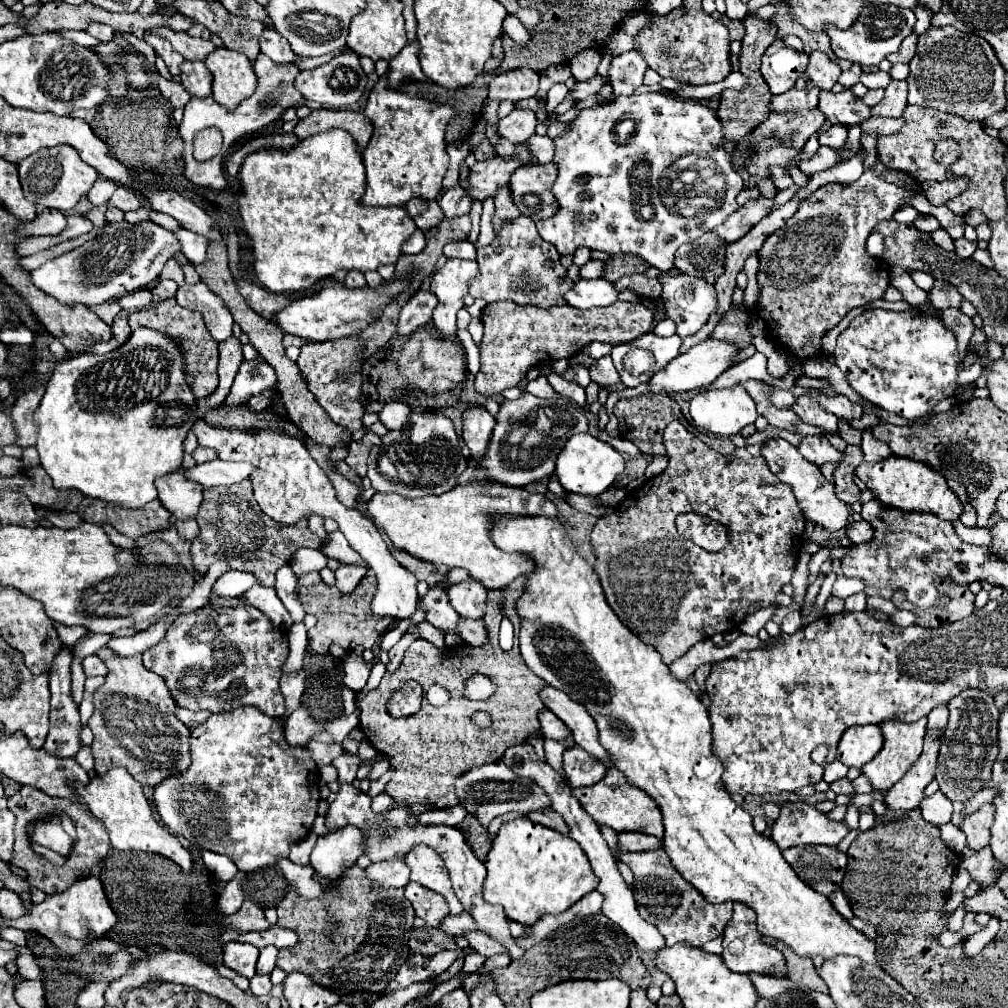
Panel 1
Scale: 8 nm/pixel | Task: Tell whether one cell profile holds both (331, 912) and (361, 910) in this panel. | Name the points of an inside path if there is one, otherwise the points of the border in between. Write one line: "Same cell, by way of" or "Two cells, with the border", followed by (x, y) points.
Same cell, by way of (345, 907)

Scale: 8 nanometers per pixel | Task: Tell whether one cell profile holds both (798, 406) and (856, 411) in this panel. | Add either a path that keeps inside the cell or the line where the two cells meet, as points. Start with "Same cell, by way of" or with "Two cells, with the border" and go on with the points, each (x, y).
Two cells, with the border (808, 394), (817, 396), (818, 400), (820, 401), (820, 404), (825, 408), (825, 411), (828, 411), (830, 414), (836, 415), (839, 418)

